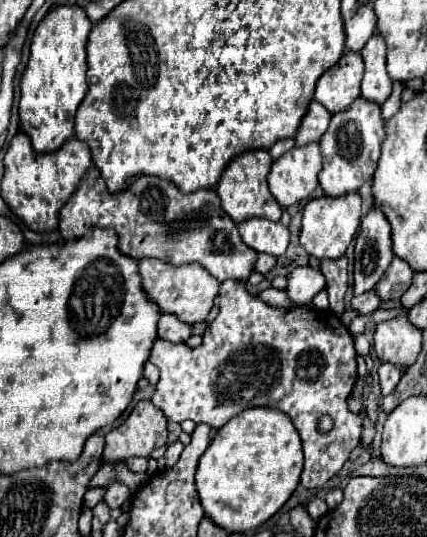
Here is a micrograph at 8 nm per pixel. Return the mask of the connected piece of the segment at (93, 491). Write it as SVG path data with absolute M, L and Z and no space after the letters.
M95 487L88 489L83 498L84 508L94 508L100 501L103 500L105 487Z

